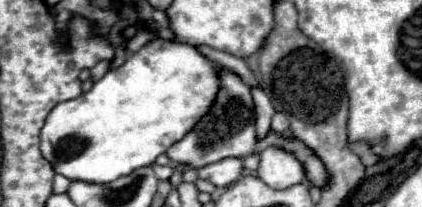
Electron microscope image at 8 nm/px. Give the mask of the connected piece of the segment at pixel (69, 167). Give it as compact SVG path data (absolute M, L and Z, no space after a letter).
M154 39L140 51L132 53L120 67L108 71L88 93L76 99L58 103L46 117L40 129L40 151L42 157L52 165L54 173L64 175L70 181L86 183L110 183L118 177L130 175L132 171L152 165L158 155L166 153L170 145L180 141L210 109L214 93L218 93L218 77L214 77L214 65L210 59L200 55L192 45Z

